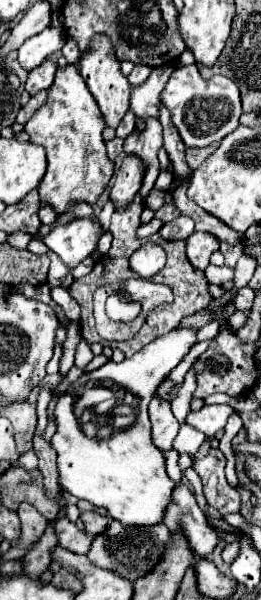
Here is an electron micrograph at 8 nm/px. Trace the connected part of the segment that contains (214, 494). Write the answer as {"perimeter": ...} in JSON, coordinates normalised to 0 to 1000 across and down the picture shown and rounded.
{"perimeter":[[[808,747],[778,767],[739,770],[739,780],[778,800],[778,820],[793,837],[847,857],[885,857],[916,853],[923,833],[908,817],[885,813],[862,797],[862,773],[870,773],[862,757],[839,747]]]}

